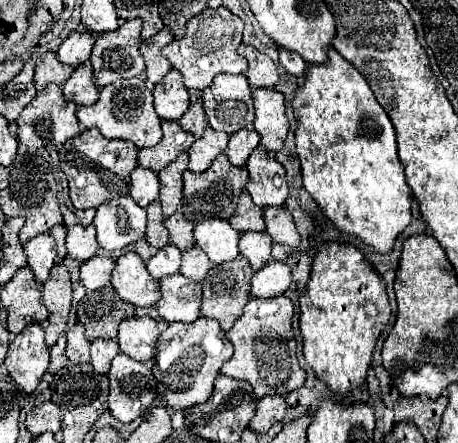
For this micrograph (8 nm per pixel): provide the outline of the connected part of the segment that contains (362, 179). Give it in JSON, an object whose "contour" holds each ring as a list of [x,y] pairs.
{"contour":[[[331,50],[327,66],[307,68],[305,86],[293,98],[293,110],[297,118],[297,156],[301,160],[305,190],[339,232],[359,238],[379,254],[391,254],[397,236],[411,224],[411,188],[405,182],[403,164],[397,156],[393,124],[375,100],[367,80],[337,50]]]}

